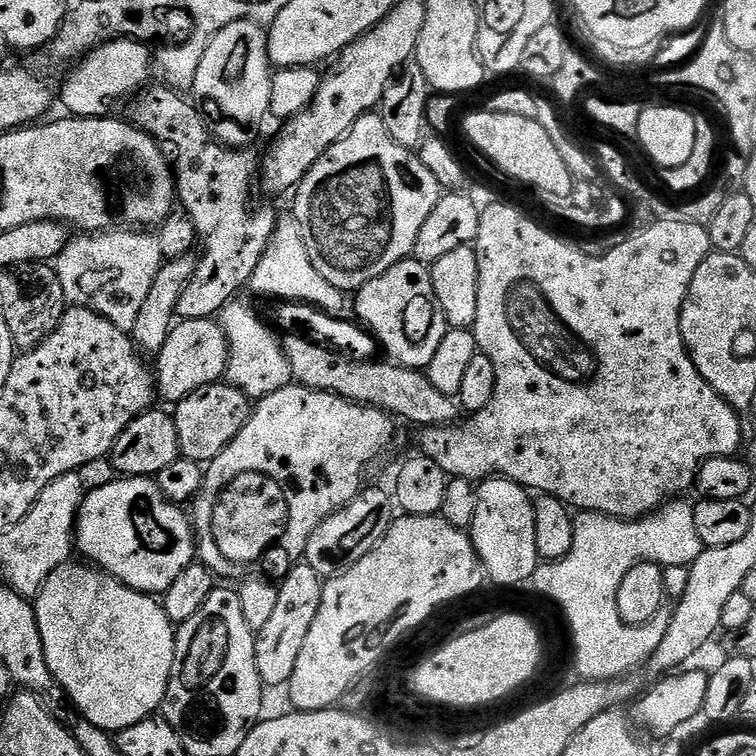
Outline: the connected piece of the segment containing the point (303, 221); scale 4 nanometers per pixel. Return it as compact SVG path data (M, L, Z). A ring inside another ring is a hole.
M369 114L358 118L358 122L354 122L352 129L341 140L334 142L334 146L330 146L330 150L326 150L326 154L322 154L322 158L318 158L318 162L314 162L314 166L310 166L310 170L304 175L302 182L296 185L294 195L296 195L294 219L302 230L302 238L306 242L306 254L310 254L310 262L314 262L314 270L318 270L318 274L322 274L322 278L326 278L326 282L330 282L330 286L340 289L345 294L355 294L360 291L362 286L366 286L366 282L386 274L386 270L390 270L390 266L412 256L414 242L418 242L418 234L422 230L422 225L425 224L426 218L430 218L430 210L434 210L434 206L438 206L442 195L442 185L438 182L438 178L434 178L434 174L430 174L430 170L426 170L426 166L422 166L419 155L413 149L402 146L398 142L394 142L394 138L390 138L390 130L386 130L386 122L380 115Z

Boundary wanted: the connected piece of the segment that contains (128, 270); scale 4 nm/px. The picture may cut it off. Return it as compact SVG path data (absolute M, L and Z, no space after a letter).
M109 230L107 232L98 232L95 234L80 234L69 239L68 245L62 250L62 254L57 256L54 261L54 267L58 278L62 282L62 290L64 291L65 301L69 305L78 308L89 308L98 314L102 314L102 318L106 318L110 322L114 322L114 326L130 330L134 326L134 322L138 322L138 310L142 310L142 302L146 302L146 294L150 294L150 286L154 286L154 278L158 274L161 264L165 263L164 255L160 249L160 241L155 235L147 236L144 230Z

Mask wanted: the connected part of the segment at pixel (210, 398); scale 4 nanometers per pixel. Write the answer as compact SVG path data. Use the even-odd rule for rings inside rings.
M227 382L211 384L181 400L174 408L174 419L178 426L178 446L185 460L210 462L242 430L248 421L249 397Z

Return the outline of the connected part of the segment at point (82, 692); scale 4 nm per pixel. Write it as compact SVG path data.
M69 562L54 570L54 574L46 578L40 593L34 597L42 650L46 654L50 674L62 686L72 707L94 722L94 726L115 734L161 711L174 666L177 629L155 595L128 588L115 576L109 576L95 566L76 563Z

